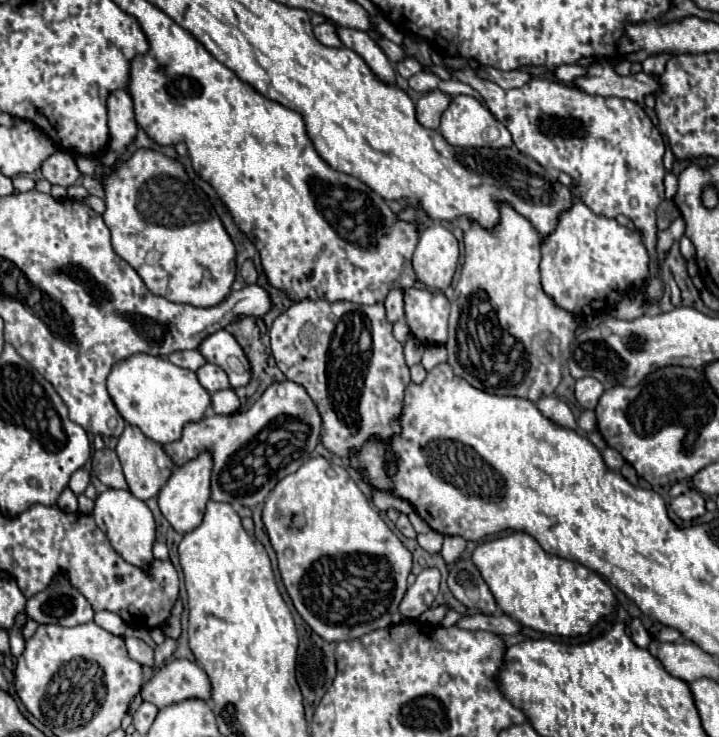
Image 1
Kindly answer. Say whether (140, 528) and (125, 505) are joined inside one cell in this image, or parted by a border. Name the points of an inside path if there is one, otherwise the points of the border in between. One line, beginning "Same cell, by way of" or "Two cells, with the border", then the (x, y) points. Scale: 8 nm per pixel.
Same cell, by way of (139, 514)

